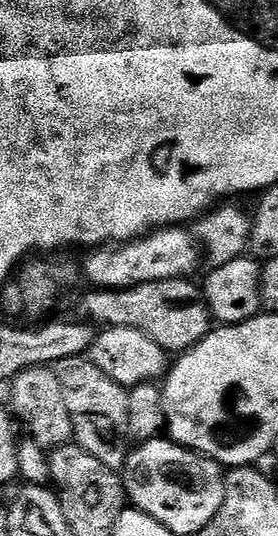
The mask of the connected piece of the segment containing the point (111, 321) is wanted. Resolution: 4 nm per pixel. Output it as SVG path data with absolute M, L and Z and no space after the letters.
M171 278L159 282L143 282L134 288L118 288L116 290L89 290L77 304L77 312L82 321L92 322L105 328L130 328L139 330L139 334L147 334L151 342L157 343L167 354L188 352L201 341L208 332L213 331L215 321L205 305L203 292L200 287L193 285L189 278Z

